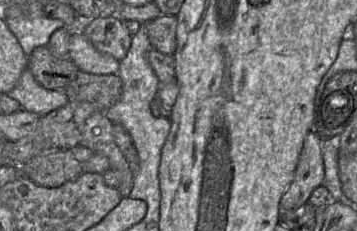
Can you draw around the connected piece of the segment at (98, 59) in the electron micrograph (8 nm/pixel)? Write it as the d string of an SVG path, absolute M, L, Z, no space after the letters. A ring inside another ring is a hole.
M81 26L71 33L68 58L73 61L79 71L90 74L118 75L120 61L98 51L83 34Z

